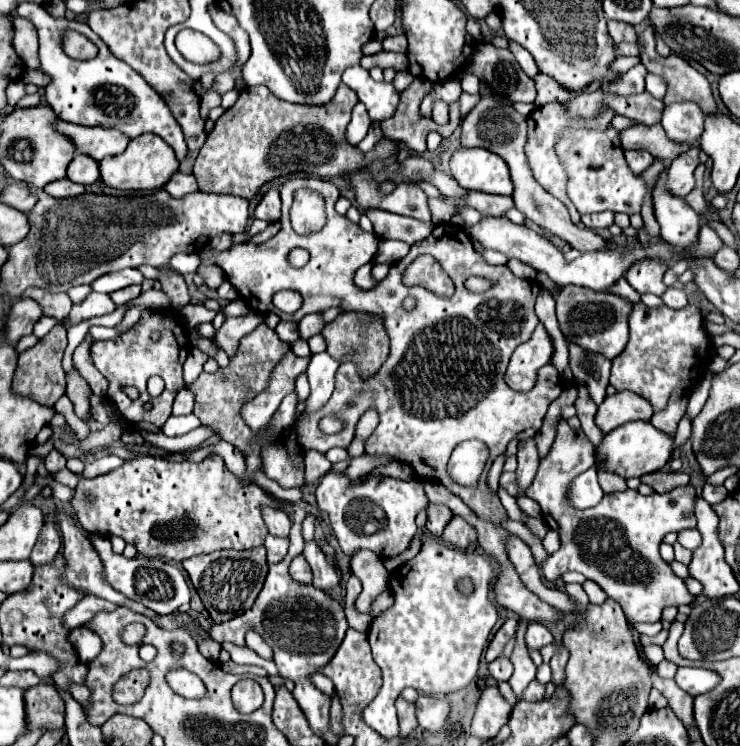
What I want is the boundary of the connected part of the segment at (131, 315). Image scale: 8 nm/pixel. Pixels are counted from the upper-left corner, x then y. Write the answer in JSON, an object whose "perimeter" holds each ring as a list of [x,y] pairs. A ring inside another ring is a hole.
{"perimeter":[[[132,307],[128,312],[126,312],[126,316],[124,316],[122,322],[116,326],[118,330],[121,332],[129,330],[137,321],[140,319],[141,313],[147,308],[142,307]]]}

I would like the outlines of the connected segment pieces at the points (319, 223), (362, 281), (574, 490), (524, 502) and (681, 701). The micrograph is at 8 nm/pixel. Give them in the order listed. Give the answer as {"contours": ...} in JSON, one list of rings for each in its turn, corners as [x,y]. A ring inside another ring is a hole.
{"contours":[[[[312,190],[296,192],[296,198],[290,210],[290,220],[296,234],[310,234],[320,230],[326,220],[322,196]]],[[[364,264],[360,268],[360,276],[356,276],[356,284],[362,288],[362,290],[370,290],[376,286],[376,280],[372,278],[372,264]]],[[[588,468],[580,476],[576,476],[576,480],[572,480],[572,484],[568,486],[568,502],[576,510],[586,510],[596,506],[602,500],[602,496],[604,492],[598,484],[596,468]]],[[[526,496],[526,498],[520,498],[520,500],[518,500],[518,506],[520,506],[524,512],[528,512],[528,516],[534,516],[534,518],[540,518],[540,516],[542,516],[540,506],[538,506],[534,500],[530,500],[528,496]]],[[[654,666],[652,670],[654,670],[654,688],[658,688],[668,698],[672,712],[682,720],[682,724],[686,728],[692,728],[694,726],[694,698],[688,696],[684,690],[680,690],[674,680],[662,680],[656,674]]]]}

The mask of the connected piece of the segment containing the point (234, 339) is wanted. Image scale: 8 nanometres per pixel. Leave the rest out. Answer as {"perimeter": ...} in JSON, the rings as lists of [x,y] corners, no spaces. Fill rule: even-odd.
{"perimeter":[[[250,310],[246,316],[226,318],[222,328],[216,332],[216,342],[220,348],[226,350],[228,356],[232,356],[238,348],[240,338],[250,334],[258,324],[262,324],[262,314],[256,310]]]}

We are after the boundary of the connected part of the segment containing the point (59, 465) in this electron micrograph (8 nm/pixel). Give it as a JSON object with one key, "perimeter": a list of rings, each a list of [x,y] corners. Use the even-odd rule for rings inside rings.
{"perimeter":[[[52,450],[52,452],[44,458],[44,464],[46,464],[46,470],[48,470],[50,474],[54,474],[54,472],[58,472],[58,470],[62,470],[62,468],[66,466],[66,458],[64,458],[58,450]]]}

